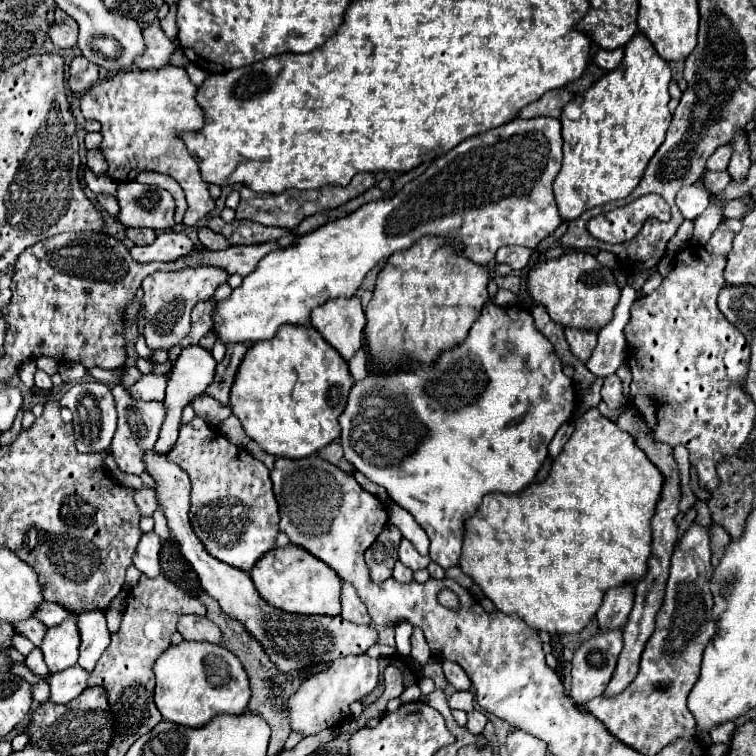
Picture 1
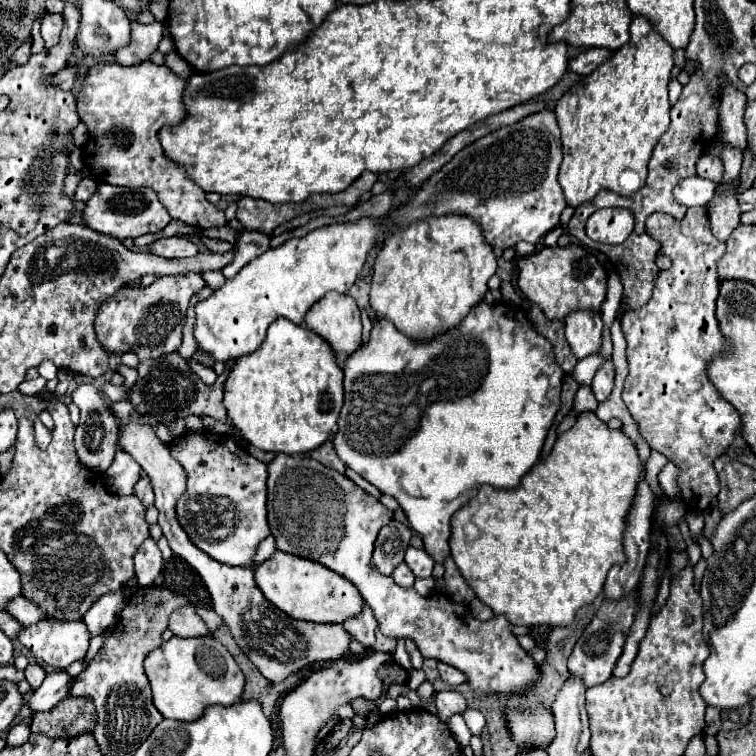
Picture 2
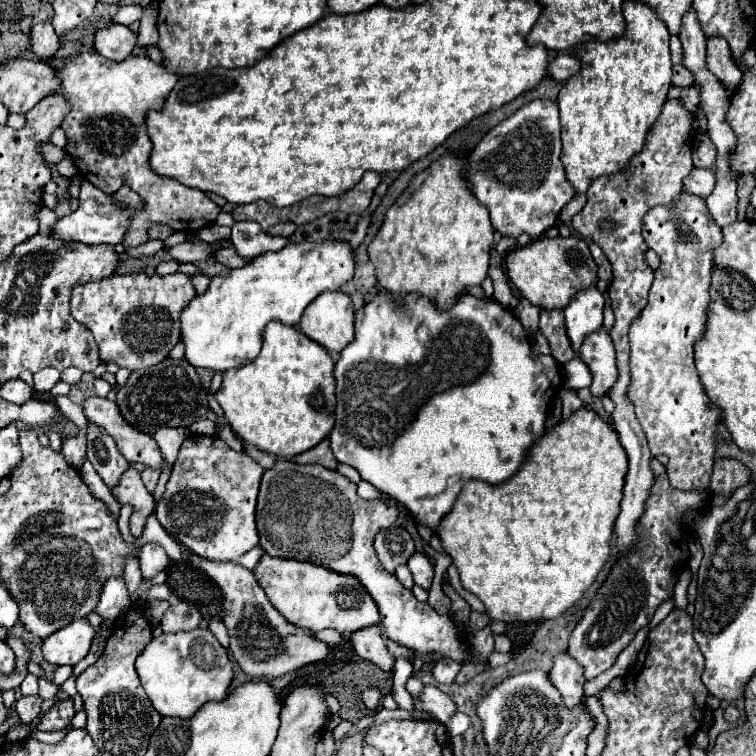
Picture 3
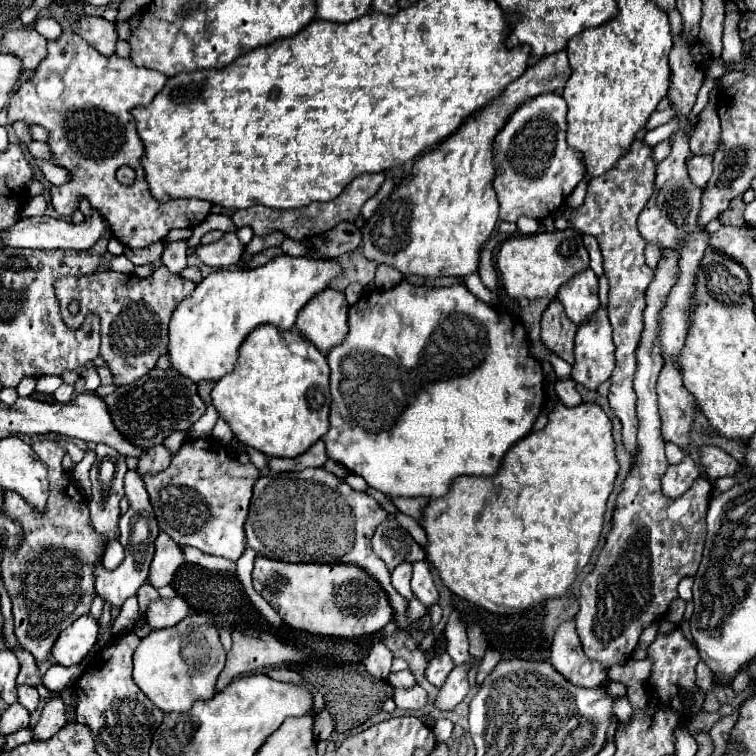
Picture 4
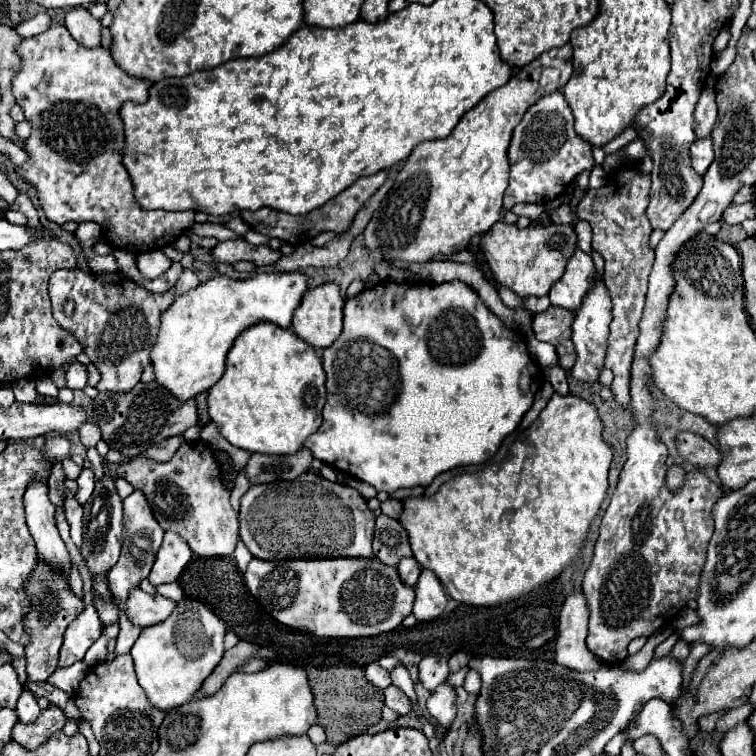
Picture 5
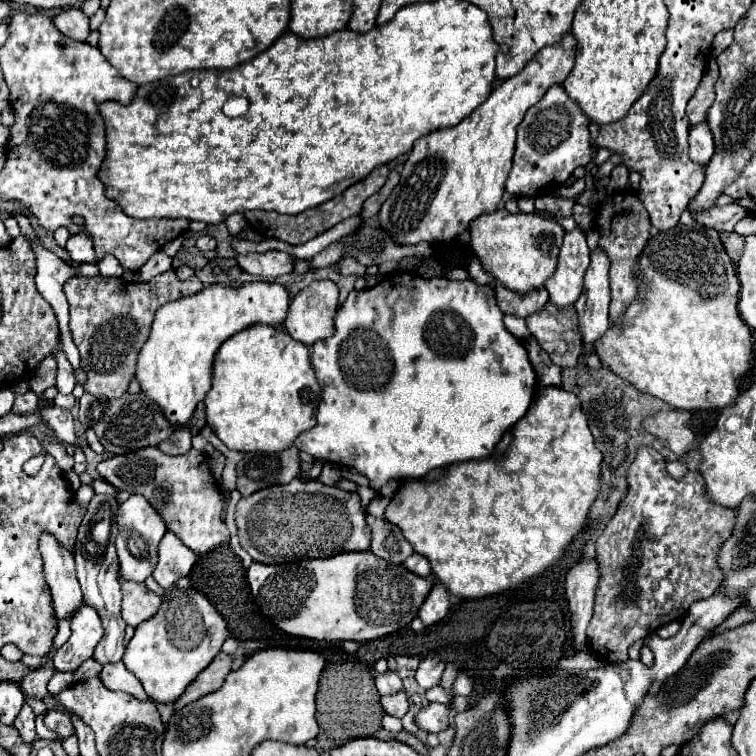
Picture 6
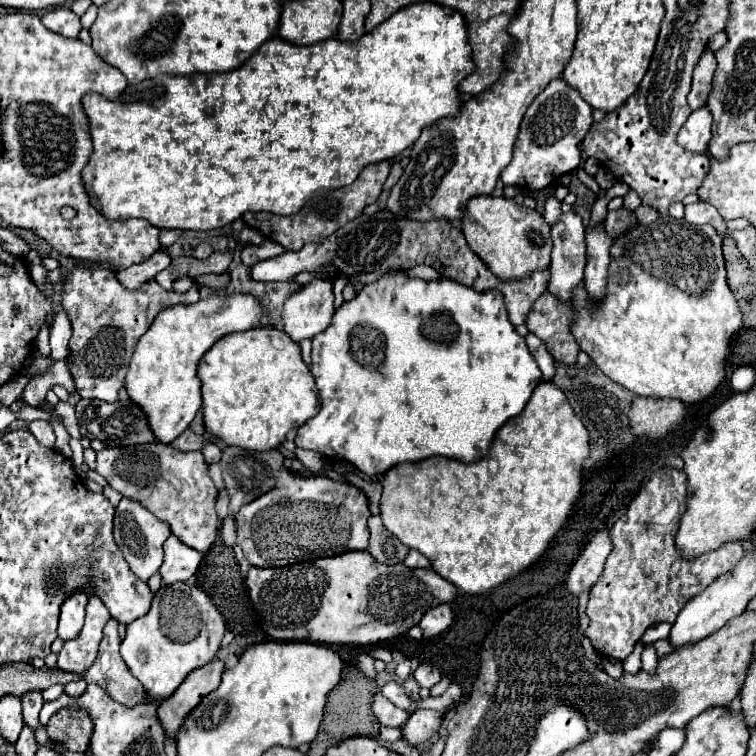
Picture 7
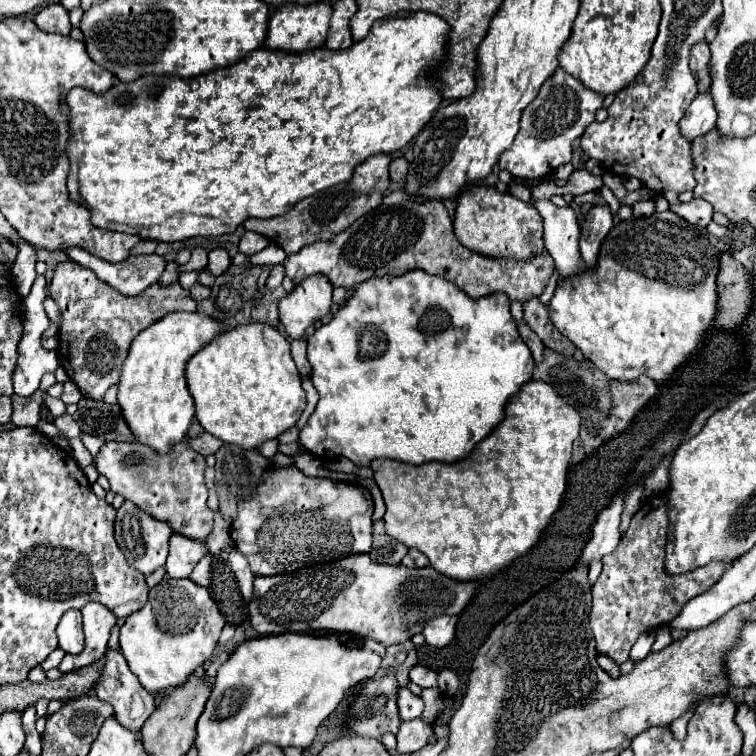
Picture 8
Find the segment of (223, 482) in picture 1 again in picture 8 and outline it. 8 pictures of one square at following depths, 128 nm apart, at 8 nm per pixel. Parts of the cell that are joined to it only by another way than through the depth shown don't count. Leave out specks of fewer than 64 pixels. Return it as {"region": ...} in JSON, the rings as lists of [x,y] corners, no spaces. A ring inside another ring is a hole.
{"region":[[[188,440],[178,442],[168,454],[160,456],[152,448],[142,446],[138,442],[106,442],[94,456],[94,466],[98,474],[108,478],[110,490],[114,494],[122,494],[126,500],[134,502],[150,516],[168,522],[176,534],[194,540],[206,540],[212,530],[214,514],[206,506],[208,490],[204,484],[204,456],[194,452]]]}

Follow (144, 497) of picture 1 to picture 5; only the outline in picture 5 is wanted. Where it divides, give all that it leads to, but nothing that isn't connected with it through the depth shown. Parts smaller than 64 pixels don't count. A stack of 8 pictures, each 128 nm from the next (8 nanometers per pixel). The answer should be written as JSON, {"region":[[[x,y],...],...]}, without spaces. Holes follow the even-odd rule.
{"region":[[[184,436],[166,438],[166,440],[158,442],[158,444],[154,444],[154,448],[150,448],[150,450],[146,452],[146,456],[150,456],[152,460],[158,460],[158,462],[168,462],[184,442],[186,442]]]}

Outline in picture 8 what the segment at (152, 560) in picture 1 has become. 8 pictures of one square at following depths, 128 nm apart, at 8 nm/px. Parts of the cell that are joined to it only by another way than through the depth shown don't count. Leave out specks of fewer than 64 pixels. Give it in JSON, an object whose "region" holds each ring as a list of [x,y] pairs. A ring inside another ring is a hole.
{"region":[[[174,534],[170,538],[170,554],[164,564],[166,574],[170,578],[188,578],[200,558],[208,552],[206,542],[190,540],[182,534]]]}

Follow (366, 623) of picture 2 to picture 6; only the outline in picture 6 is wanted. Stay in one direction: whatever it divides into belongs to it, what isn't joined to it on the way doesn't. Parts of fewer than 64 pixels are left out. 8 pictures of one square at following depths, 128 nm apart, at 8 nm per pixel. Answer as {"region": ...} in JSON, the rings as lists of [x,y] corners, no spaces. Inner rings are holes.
{"region":[[[386,672],[386,674],[380,674],[380,676],[376,678],[376,688],[378,688],[378,692],[380,692],[382,696],[386,696],[386,694],[390,696],[390,694],[402,690],[402,680],[400,680],[400,676],[394,674],[394,672]]]}

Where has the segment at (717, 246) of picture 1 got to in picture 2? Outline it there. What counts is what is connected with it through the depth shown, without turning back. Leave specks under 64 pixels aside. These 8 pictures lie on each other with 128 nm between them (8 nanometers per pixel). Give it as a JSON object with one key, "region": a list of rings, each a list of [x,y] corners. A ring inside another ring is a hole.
{"region":[[[728,190],[726,194],[714,194],[714,200],[708,204],[708,216],[712,222],[712,232],[718,240],[726,242],[728,236],[734,232],[734,228],[740,224],[740,204],[734,190]]]}

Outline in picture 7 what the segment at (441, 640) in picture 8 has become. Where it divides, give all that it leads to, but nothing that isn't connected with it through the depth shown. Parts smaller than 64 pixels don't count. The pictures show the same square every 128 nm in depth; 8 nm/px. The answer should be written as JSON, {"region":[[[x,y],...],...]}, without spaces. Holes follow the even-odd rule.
{"region":[[[440,604],[422,616],[418,626],[424,632],[424,638],[436,638],[452,624],[452,620],[454,620],[452,608],[448,604]]]}

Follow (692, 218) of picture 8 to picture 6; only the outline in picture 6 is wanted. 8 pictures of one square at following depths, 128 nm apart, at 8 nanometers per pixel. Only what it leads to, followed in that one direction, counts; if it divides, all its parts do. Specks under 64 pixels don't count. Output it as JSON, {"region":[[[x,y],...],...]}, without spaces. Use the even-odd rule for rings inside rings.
{"region":[[[728,204],[728,206],[714,206],[714,208],[708,208],[708,210],[698,210],[698,212],[692,212],[692,218],[706,226],[706,228],[714,228],[718,232],[730,232],[734,230],[734,224],[744,218],[748,212],[742,208],[742,206],[736,206],[736,204]]]}

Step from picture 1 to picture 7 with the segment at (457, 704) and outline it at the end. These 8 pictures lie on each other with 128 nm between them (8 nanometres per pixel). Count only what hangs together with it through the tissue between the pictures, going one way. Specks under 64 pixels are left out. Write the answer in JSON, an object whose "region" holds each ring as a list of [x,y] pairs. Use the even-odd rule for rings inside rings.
{"region":[[[380,692],[374,696],[372,714],[374,714],[374,718],[376,718],[376,722],[380,726],[390,726],[390,728],[400,728],[406,722],[406,718],[408,718],[408,714],[404,710],[400,710],[398,706],[394,706]]]}

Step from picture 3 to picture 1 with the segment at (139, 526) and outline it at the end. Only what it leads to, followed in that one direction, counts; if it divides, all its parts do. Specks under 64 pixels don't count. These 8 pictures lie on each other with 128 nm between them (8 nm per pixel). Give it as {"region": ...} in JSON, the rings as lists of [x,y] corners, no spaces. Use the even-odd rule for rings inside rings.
{"region":[[[116,384],[112,388],[114,400],[116,400],[116,408],[118,408],[118,430],[114,434],[112,440],[112,452],[114,452],[114,460],[118,464],[118,468],[126,474],[136,474],[140,476],[144,472],[144,462],[142,462],[142,454],[146,448],[150,448],[154,444],[152,438],[158,438],[160,426],[164,422],[164,404],[162,402],[142,402],[142,400],[134,400],[128,390],[120,384]]]}

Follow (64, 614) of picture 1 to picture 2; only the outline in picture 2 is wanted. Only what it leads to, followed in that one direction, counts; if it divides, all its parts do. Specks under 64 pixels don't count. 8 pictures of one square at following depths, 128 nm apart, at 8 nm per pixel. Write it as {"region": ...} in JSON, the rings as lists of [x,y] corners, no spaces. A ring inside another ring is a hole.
{"region":[[[18,596],[18,600],[10,600],[10,608],[6,608],[6,614],[10,614],[14,620],[18,620],[24,626],[46,620],[46,614],[36,604],[30,604],[22,596]]]}

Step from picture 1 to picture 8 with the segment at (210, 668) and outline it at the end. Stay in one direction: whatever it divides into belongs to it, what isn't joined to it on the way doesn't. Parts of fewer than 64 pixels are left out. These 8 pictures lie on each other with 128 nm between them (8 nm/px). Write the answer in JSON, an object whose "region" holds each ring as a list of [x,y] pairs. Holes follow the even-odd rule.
{"region":[[[164,578],[150,590],[148,602],[120,626],[120,650],[148,692],[166,692],[184,684],[212,656],[224,624],[226,620],[206,588],[188,578]]]}

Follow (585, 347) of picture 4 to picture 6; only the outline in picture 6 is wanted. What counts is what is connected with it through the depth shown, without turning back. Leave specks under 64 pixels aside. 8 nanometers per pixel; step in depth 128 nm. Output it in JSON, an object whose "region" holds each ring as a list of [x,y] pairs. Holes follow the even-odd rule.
{"region":[[[596,248],[590,254],[590,266],[584,276],[584,290],[578,302],[574,304],[578,310],[580,332],[584,338],[586,352],[592,352],[594,340],[598,340],[608,328],[608,304],[610,304],[610,284],[608,284],[608,256]]]}

